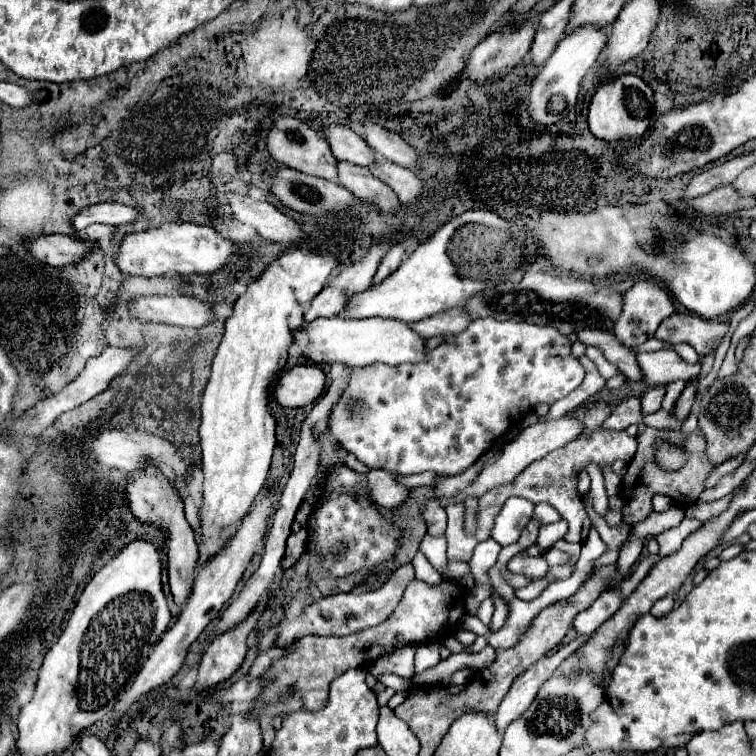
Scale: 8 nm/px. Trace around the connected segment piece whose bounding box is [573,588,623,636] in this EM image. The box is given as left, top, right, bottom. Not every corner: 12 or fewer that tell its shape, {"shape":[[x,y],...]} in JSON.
{"shape":[[617,588],[605,590],[573,626],[579,634],[593,634],[621,606]]}

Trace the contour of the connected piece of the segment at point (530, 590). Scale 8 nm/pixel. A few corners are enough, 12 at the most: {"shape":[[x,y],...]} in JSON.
{"shape":[[533,580],[515,592],[521,600],[537,598],[551,580]]}

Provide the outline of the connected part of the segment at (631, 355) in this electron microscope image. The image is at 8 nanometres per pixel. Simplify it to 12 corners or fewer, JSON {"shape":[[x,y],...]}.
{"shape":[[581,330],[583,344],[599,346],[605,358],[631,380],[643,380],[637,356],[611,332]]}

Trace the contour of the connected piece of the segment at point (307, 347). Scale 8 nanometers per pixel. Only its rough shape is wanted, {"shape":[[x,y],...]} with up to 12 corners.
{"shape":[[317,318],[295,334],[315,364],[425,362],[391,318]]}

